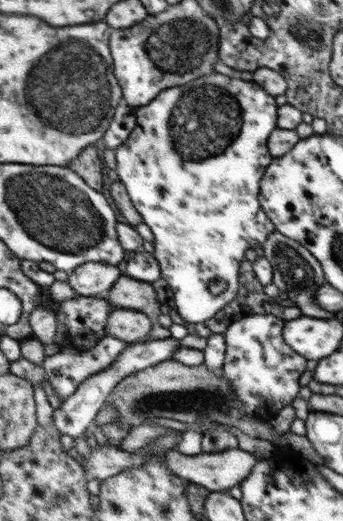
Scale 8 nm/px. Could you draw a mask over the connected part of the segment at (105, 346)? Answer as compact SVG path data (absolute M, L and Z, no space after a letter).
M104 336L100 338L92 348L84 350L84 352L80 352L80 350L76 348L64 346L57 354L45 356L40 366L43 368L44 373L46 373L46 378L53 392L59 399L60 397L65 399L76 390L76 387L82 383L82 380L85 380L96 372L102 371L114 362L114 360L118 358L118 354L120 354L126 346L128 346L128 343L124 343L111 336Z

